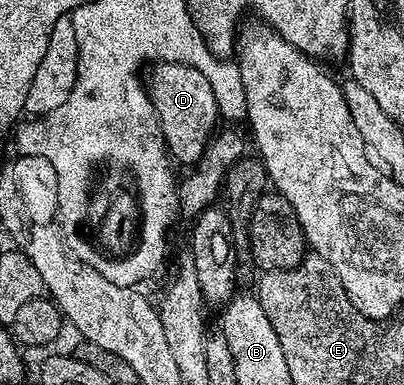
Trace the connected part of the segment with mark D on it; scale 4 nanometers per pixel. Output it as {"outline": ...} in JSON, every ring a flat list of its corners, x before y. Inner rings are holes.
{"outline":[[157,63,152,70,152,77,146,80,148,97,152,100,152,109,160,123,164,143,170,149,171,159,181,160,187,166,196,165,217,131,216,115,222,112,222,106,216,101,210,82,206,82,194,66]]}

